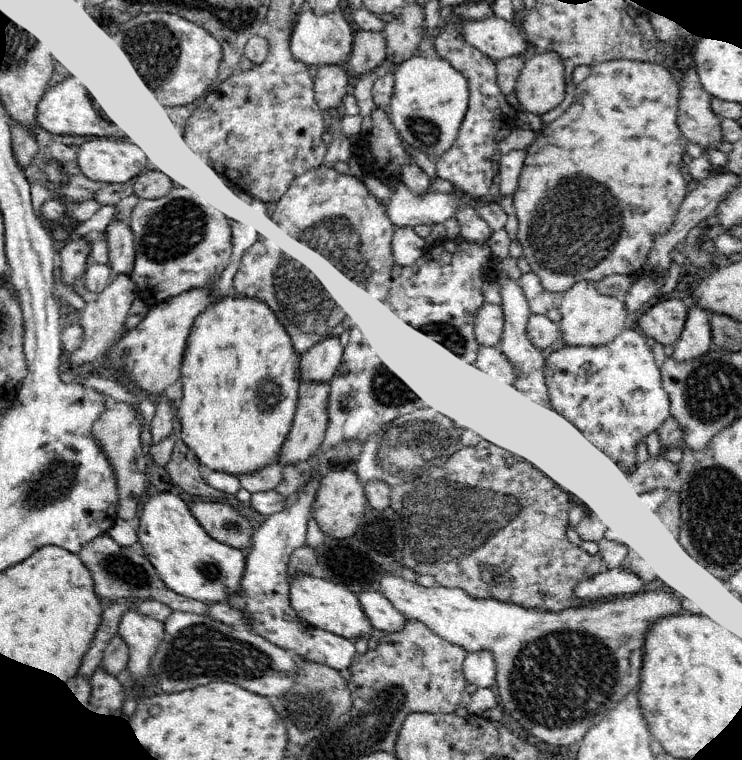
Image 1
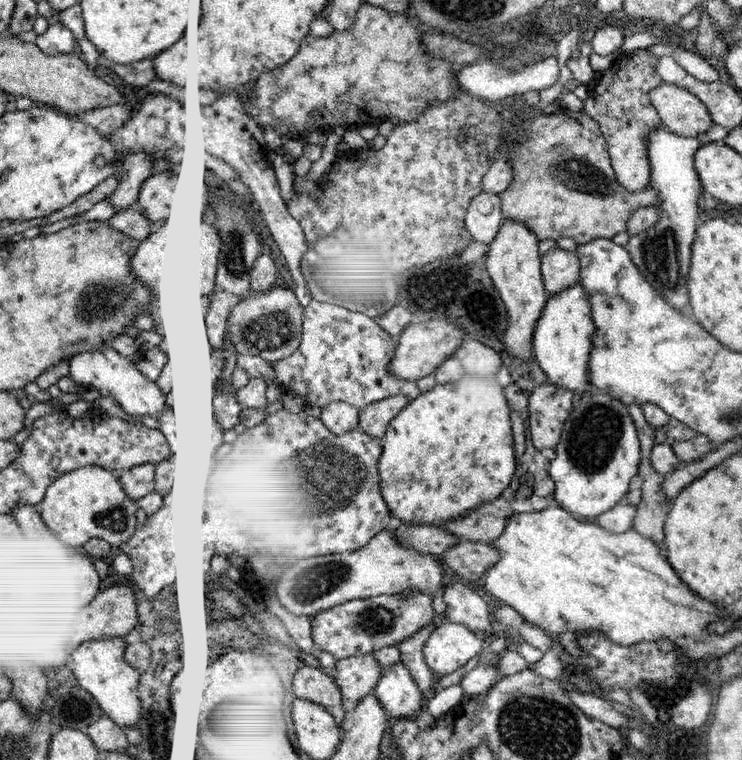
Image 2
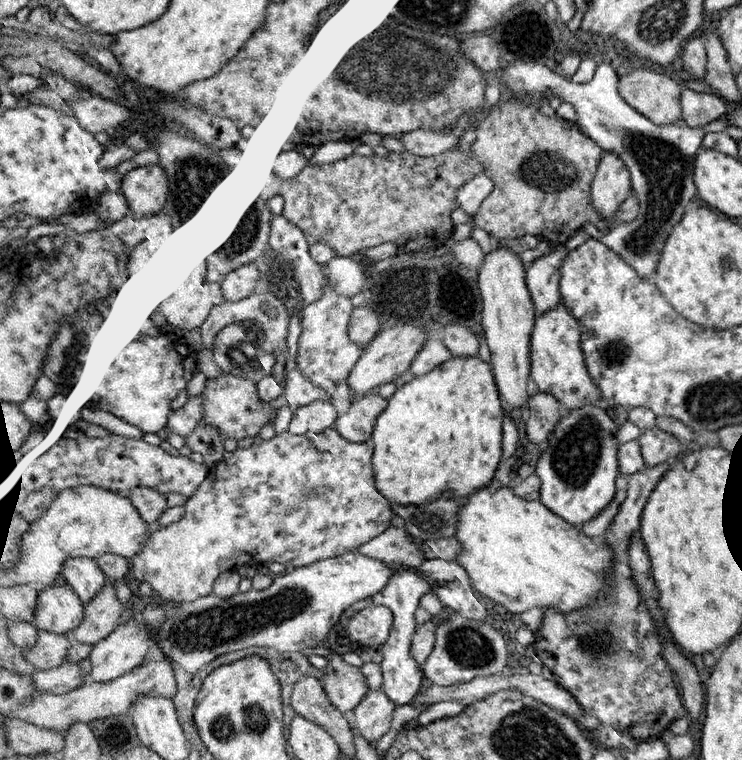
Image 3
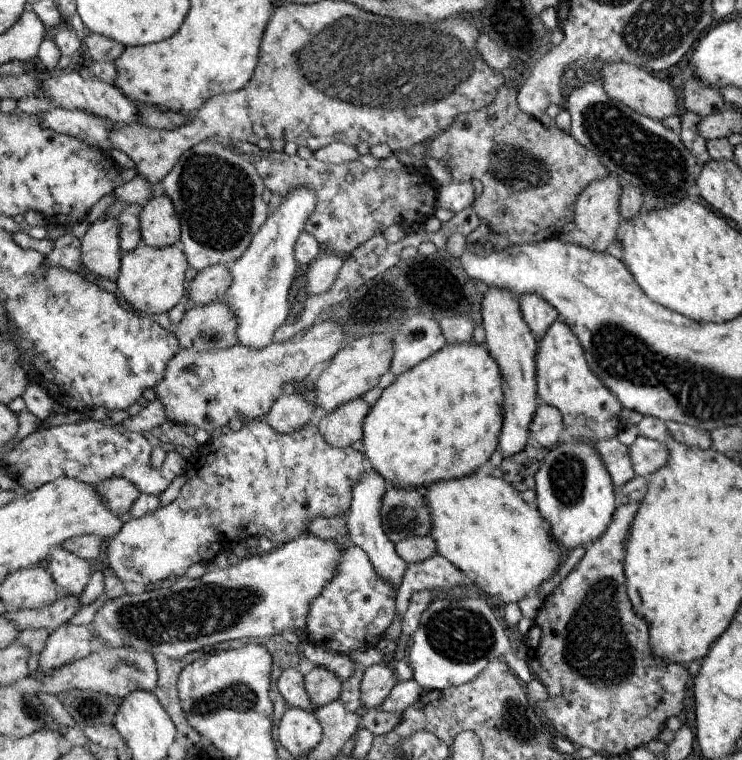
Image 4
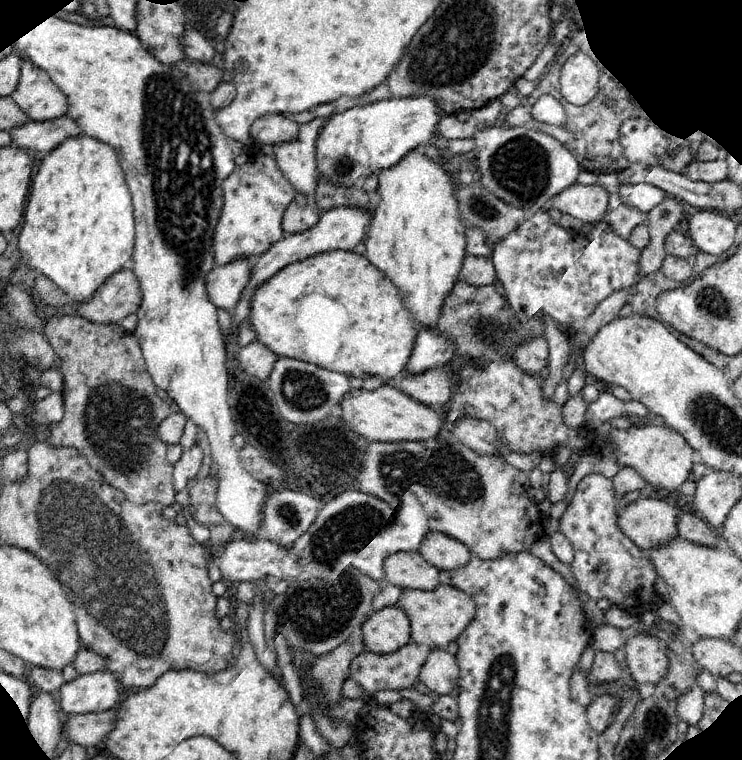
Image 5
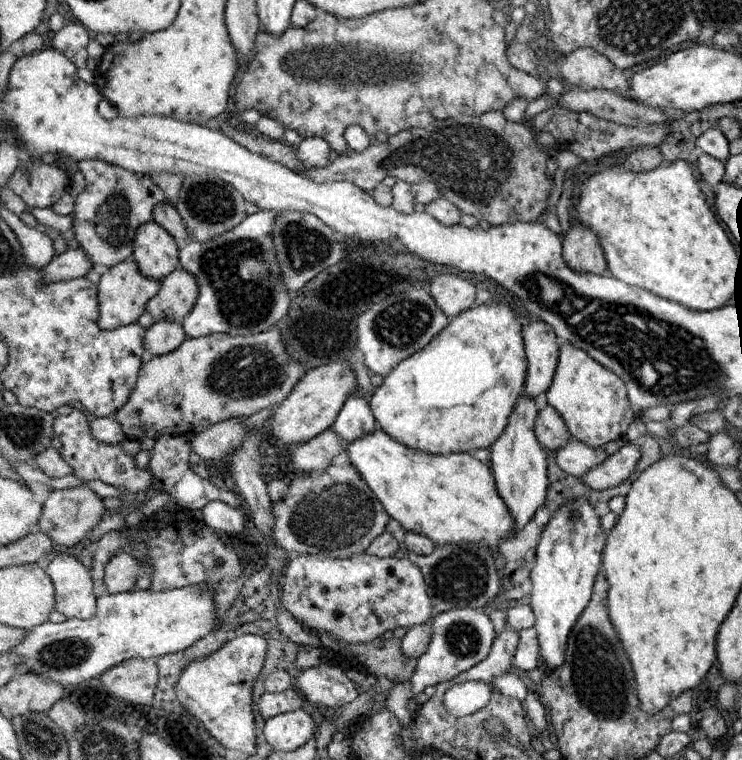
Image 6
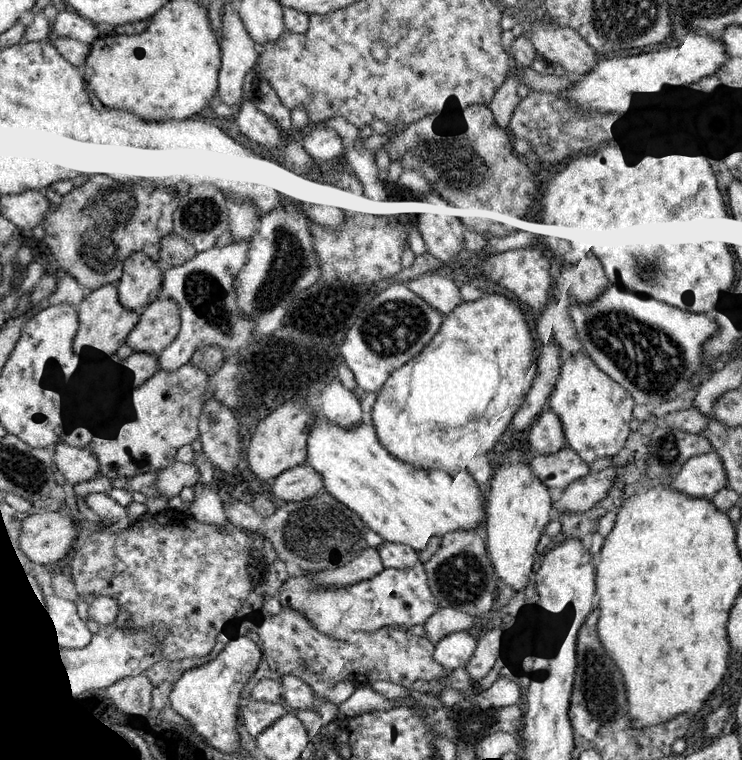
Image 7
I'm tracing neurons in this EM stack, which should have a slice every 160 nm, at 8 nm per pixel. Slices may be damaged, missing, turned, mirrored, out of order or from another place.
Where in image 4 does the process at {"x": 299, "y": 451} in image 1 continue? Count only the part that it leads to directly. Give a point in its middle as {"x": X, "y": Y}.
{"x": 345, "y": 427}

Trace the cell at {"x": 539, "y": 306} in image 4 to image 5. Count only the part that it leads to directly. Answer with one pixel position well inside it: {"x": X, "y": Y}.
{"x": 224, "y": 283}

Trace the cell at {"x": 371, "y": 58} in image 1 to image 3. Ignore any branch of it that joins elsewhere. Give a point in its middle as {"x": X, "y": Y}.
{"x": 102, "y": 616}

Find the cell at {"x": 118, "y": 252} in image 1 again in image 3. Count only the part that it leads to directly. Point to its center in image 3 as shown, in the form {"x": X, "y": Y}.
{"x": 346, "y": 686}

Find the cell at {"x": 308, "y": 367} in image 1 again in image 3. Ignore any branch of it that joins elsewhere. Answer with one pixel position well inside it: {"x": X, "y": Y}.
{"x": 317, "y": 417}

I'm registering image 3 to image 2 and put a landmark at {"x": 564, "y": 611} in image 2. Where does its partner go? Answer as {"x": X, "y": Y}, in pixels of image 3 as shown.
{"x": 551, "y": 609}

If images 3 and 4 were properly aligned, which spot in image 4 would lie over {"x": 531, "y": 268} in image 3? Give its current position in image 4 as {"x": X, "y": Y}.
{"x": 529, "y": 270}

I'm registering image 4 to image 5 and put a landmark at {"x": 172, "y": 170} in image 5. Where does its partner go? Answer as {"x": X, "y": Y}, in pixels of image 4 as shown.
{"x": 661, "y": 351}

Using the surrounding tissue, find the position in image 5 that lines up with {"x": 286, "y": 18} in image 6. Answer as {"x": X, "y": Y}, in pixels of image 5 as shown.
{"x": 116, "y": 668}

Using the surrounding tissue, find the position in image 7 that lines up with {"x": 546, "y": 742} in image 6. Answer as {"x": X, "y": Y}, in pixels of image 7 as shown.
{"x": 548, "y": 747}

